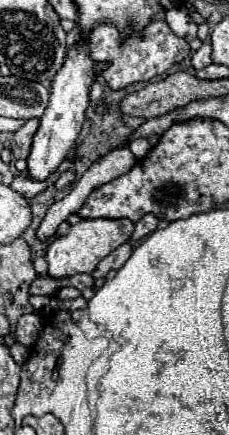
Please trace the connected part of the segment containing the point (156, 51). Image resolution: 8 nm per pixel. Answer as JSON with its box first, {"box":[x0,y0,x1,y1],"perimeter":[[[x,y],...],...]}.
{"box":[91,21,189,89],"perimeter":[[[165,21],[149,23],[139,35],[131,35],[119,43],[117,29],[113,25],[99,25],[91,33],[91,57],[95,61],[109,61],[111,65],[101,73],[111,89],[123,89],[135,81],[149,81],[159,73],[165,73],[171,65],[189,55],[189,43],[179,39]]]}

